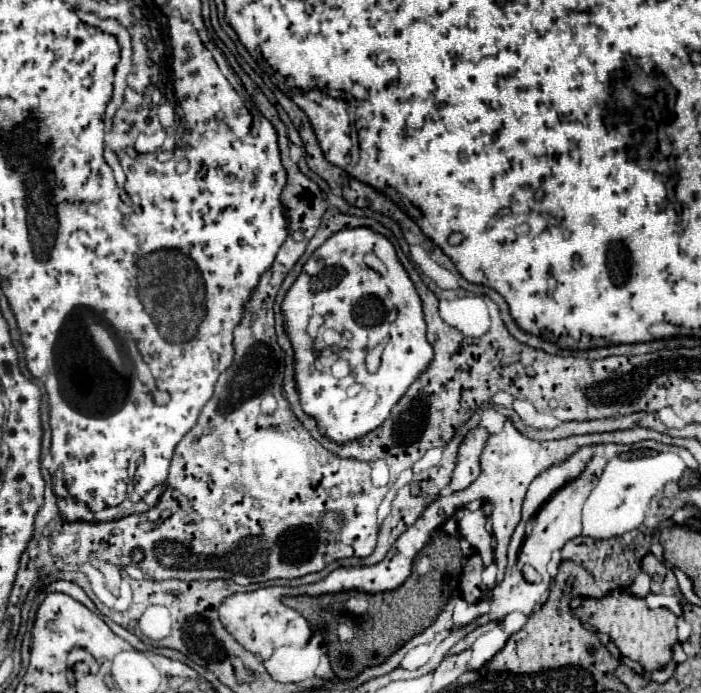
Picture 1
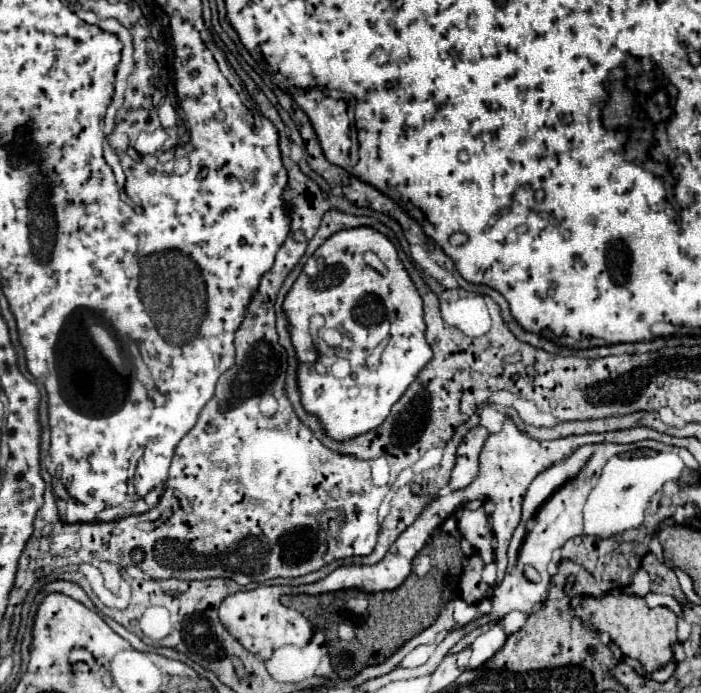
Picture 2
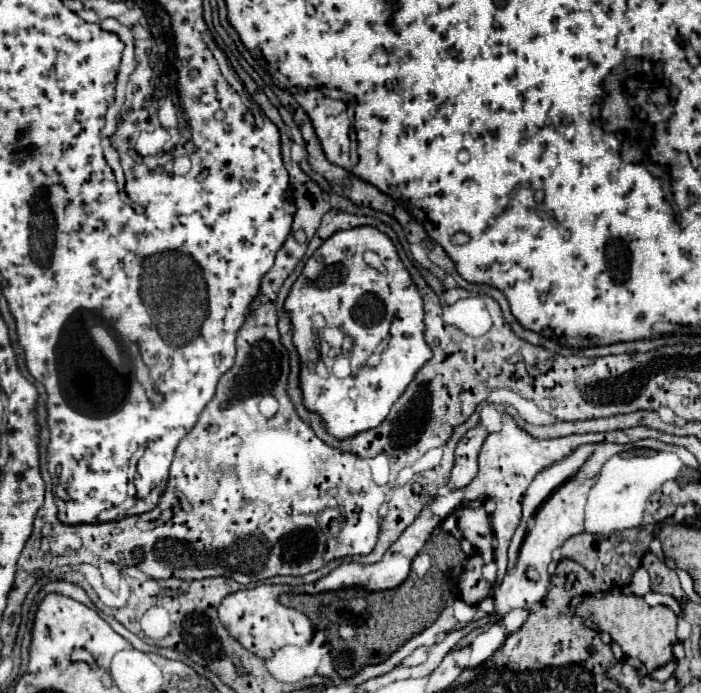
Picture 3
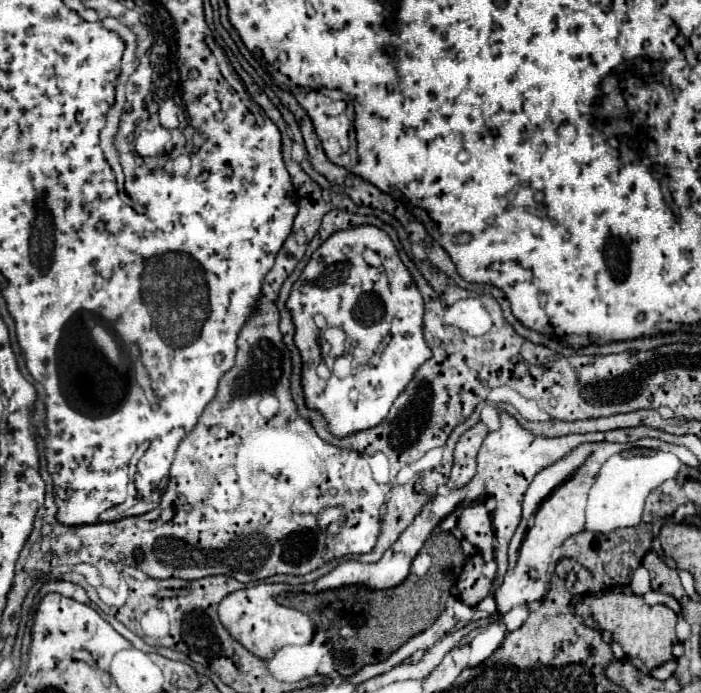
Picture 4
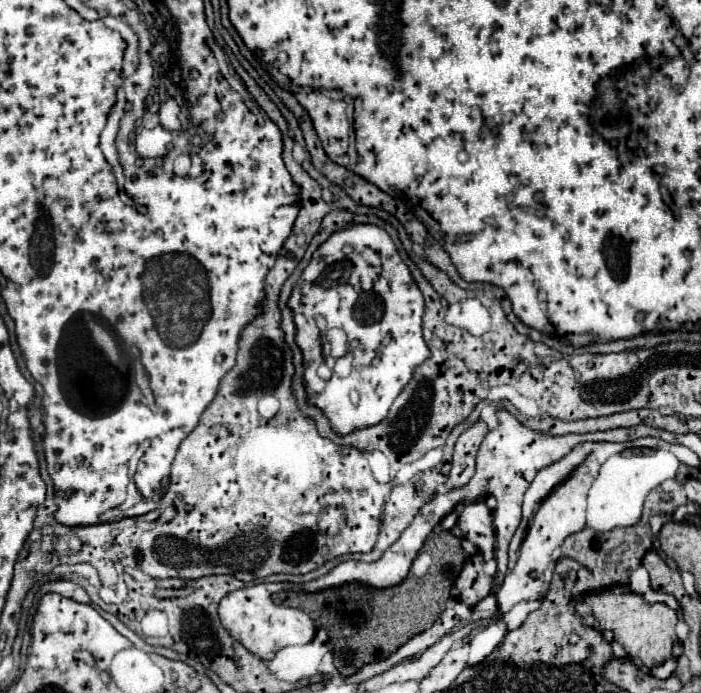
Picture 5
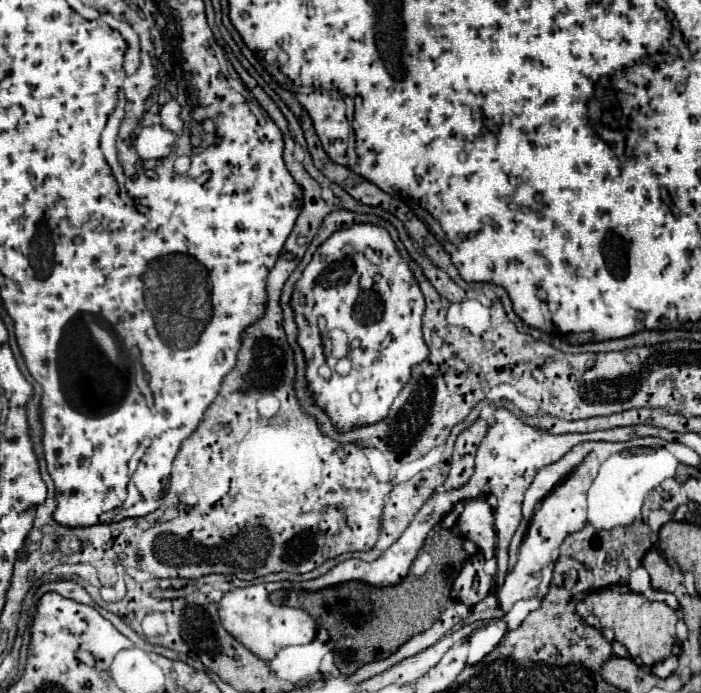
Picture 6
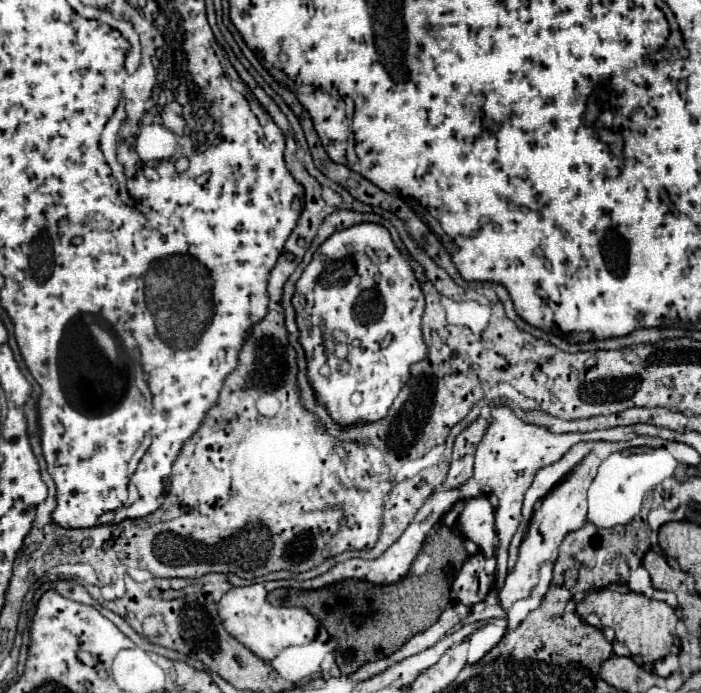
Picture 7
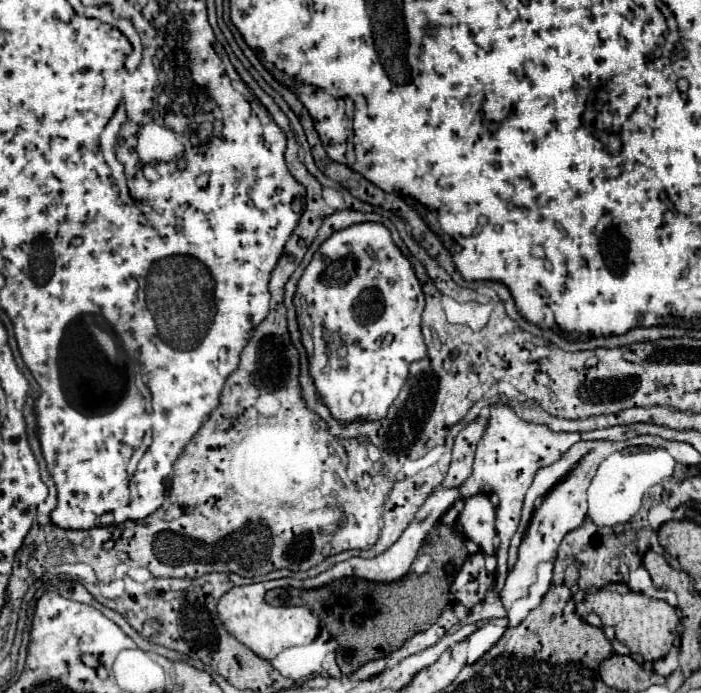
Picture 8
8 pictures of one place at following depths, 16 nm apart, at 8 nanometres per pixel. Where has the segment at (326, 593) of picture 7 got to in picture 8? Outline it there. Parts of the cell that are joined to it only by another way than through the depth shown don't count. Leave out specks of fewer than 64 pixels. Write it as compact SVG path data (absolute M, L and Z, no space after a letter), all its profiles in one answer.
M440 522L426 536L420 554L428 554L432 558L428 570L424 574L408 572L396 582L382 584L352 576L334 580L316 590L274 588L266 592L264 598L272 606L308 606L312 612L316 612L322 624L338 640L336 658L340 670L344 674L352 674L362 664L392 654L408 638L430 628L450 604L450 586L468 556L464 538L460 538L452 526Z

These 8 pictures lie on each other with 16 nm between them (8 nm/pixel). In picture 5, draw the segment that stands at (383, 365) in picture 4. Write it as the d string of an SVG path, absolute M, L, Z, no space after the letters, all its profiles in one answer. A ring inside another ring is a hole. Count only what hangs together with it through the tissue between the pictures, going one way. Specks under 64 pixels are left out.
M356 224L356 228L346 228L344 232L336 232L332 240L326 240L316 250L316 256L312 256L310 264L304 268L302 278L292 290L288 306L294 310L294 322L298 328L296 342L304 354L304 364L306 364L304 380L306 380L310 402L330 418L330 424L338 434L348 434L356 428L372 426L384 420L388 416L394 398L412 378L412 370L430 356L430 350L422 338L424 296L416 280L412 278L406 262L400 258L388 232L374 224ZM368 248L380 256L380 266L374 266L364 258L364 250ZM316 316L324 316L328 328L342 328L348 334L352 372L346 378L332 374L330 380L324 380L316 372L318 366L322 364L322 338L316 326Z

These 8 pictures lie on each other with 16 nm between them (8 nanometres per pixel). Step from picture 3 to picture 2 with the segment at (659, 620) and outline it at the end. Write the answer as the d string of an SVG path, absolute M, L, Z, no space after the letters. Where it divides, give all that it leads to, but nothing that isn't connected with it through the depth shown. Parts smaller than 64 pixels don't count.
M608 592L604 596L586 596L582 600L582 610L598 632L608 632L624 656L638 658L648 672L654 672L672 660L672 644L676 642L676 614L670 608L650 608L640 596Z

